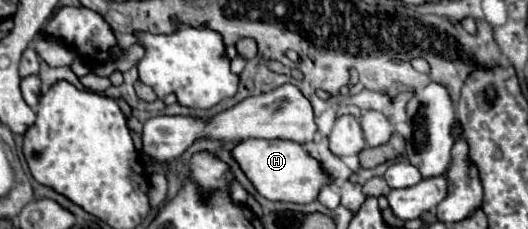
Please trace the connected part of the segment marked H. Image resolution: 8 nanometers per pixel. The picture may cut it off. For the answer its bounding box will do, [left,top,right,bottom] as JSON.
[233,140,331,204]

